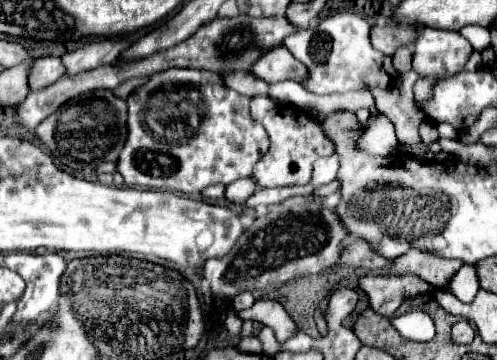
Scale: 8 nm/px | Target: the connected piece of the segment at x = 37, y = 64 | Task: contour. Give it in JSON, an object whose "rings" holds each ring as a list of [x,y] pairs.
{"rings":[[[59,57],[36,58],[30,68],[30,74],[28,74],[30,90],[46,88],[46,86],[54,84],[62,74],[64,74],[64,66]]]}

